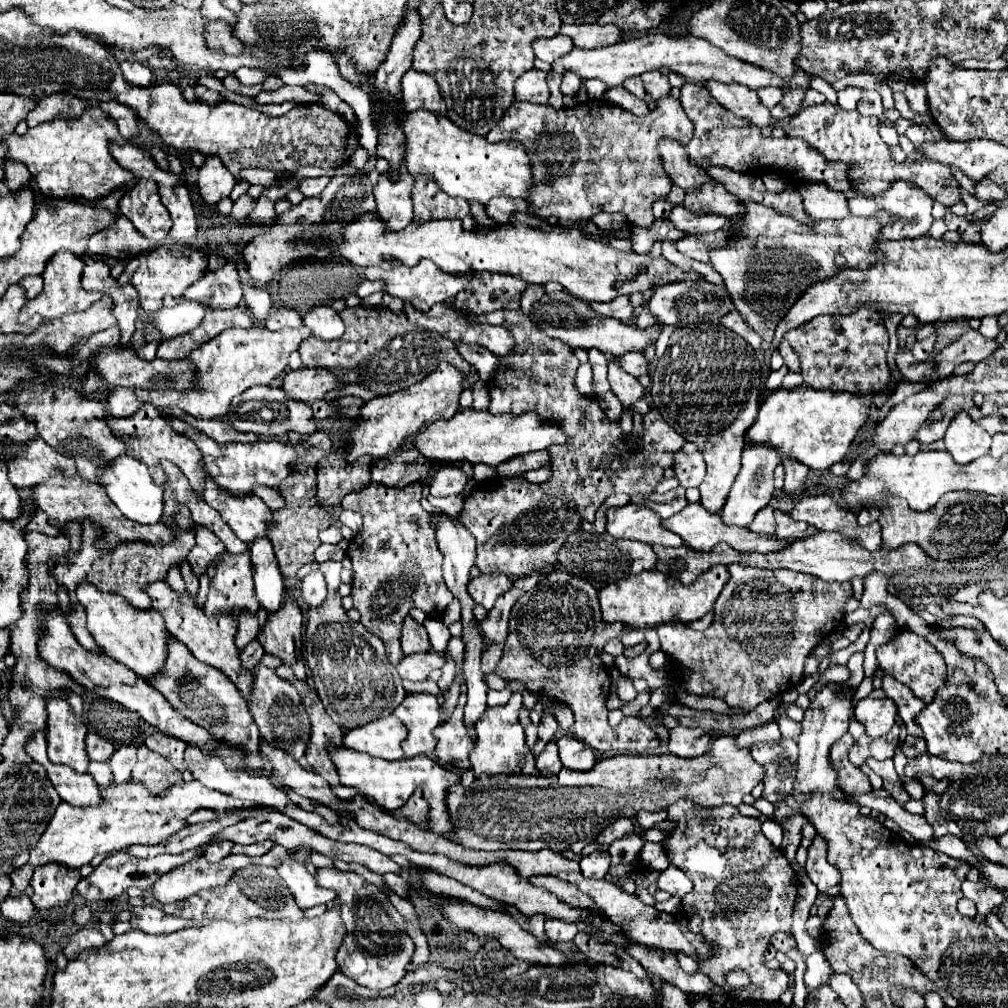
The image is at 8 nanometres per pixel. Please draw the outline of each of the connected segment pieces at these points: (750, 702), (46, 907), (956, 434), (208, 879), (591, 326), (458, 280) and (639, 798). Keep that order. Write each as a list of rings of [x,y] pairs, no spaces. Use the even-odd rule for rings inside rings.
[[[739,564],[727,566],[729,578],[715,602],[715,620],[705,632],[697,632],[693,628],[687,628],[685,624],[663,624],[657,628],[661,650],[671,658],[673,672],[679,670],[681,682],[689,694],[697,696],[717,696],[729,704],[729,708],[741,708],[745,712],[751,712],[759,702],[771,700],[781,696],[785,690],[795,688],[805,678],[803,674],[803,662],[819,646],[831,630],[837,630],[843,622],[845,610],[843,604],[851,596],[851,584],[849,582],[825,582],[817,576],[807,576],[801,572],[791,570],[759,570]],[[765,586],[791,586],[791,594],[787,592],[769,592]],[[721,622],[753,622],[753,628],[747,632],[747,636],[737,634],[731,636],[727,632],[727,624]]]
[[[45,864],[43,868],[37,868],[31,878],[33,888],[33,904],[41,914],[49,914],[55,908],[65,906],[71,902],[75,886],[79,884],[81,874],[79,872],[67,872],[59,864]]]
[[[959,412],[945,432],[945,446],[955,462],[969,464],[971,460],[989,454],[991,434],[987,434],[967,414]]]
[[[197,856],[189,864],[177,868],[175,872],[161,876],[159,882],[155,882],[153,886],[153,896],[161,904],[185,900],[193,894],[199,894],[201,890],[225,886],[231,880],[233,872],[237,872],[237,868],[233,870],[229,862],[227,866],[223,866],[223,870],[215,870],[213,864],[209,864],[203,856]]]
[[[557,292],[557,294],[545,294],[531,310],[531,320],[533,324],[543,330],[547,336],[559,338],[567,344],[571,344],[571,348],[597,348],[599,352],[607,354],[607,356],[623,356],[631,350],[639,348],[639,354],[645,354],[645,350],[649,346],[653,346],[661,334],[661,326],[653,324],[645,330],[633,326],[633,324],[625,324],[621,320],[615,318],[605,318],[601,314],[597,314],[587,302],[575,300],[569,292]]]
[[[391,256],[387,260],[391,262],[393,276],[385,280],[385,292],[401,298],[403,302],[411,302],[419,312],[429,310],[433,304],[453,300],[461,290],[467,288],[471,280],[471,272],[467,272],[467,276],[447,276],[447,272],[439,272],[439,268],[435,268],[435,264],[431,264],[429,260],[421,260],[417,266],[405,266],[399,260],[393,260]]]
[[[719,736],[713,740],[711,748],[697,758],[681,758],[675,754],[655,754],[655,756],[613,756],[599,760],[589,772],[581,772],[581,780],[591,786],[605,786],[619,794],[629,794],[635,800],[635,812],[659,812],[671,806],[679,798],[695,800],[701,806],[739,806],[745,794],[763,780],[763,766],[757,764],[749,748],[739,748],[733,736]]]

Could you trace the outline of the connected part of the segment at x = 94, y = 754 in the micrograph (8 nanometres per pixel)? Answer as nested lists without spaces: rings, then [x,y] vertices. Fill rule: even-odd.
[[[95,732],[87,734],[87,754],[91,760],[109,760],[113,752],[115,752],[115,746],[109,740],[105,740]]]

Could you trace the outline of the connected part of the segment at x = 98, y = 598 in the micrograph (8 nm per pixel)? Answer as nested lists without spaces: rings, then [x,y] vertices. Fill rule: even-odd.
[[[79,584],[77,600],[85,606],[87,612],[87,628],[93,634],[95,642],[103,648],[107,656],[125,664],[133,672],[137,672],[143,680],[153,680],[165,666],[167,660],[167,642],[171,634],[167,632],[163,618],[153,608],[147,612],[139,612],[131,608],[121,596],[103,594],[93,584]]]

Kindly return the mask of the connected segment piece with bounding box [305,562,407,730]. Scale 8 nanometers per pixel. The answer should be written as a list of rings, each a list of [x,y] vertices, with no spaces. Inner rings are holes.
[[[323,562],[319,570],[327,580],[329,594],[319,608],[311,608],[307,612],[305,658],[307,666],[313,670],[315,688],[327,714],[341,728],[347,730],[393,714],[393,710],[403,702],[407,692],[401,684],[399,674],[395,672],[395,666],[387,662],[383,642],[371,632],[367,632],[361,624],[359,626],[349,624],[339,594],[341,564]]]

